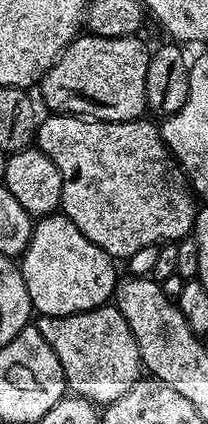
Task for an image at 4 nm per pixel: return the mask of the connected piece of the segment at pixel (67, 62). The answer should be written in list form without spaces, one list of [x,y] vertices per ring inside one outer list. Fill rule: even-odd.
[[[80,35],[62,51],[62,55],[44,73],[38,82],[40,97],[49,105],[53,114],[66,113],[78,117],[86,117],[93,121],[134,121],[145,112],[146,99],[146,67],[150,56],[149,46],[134,37],[98,37]]]

